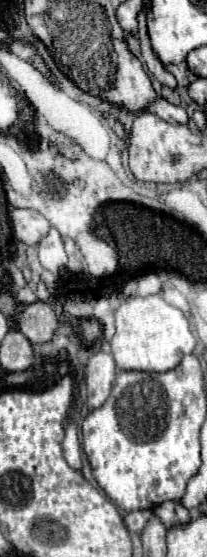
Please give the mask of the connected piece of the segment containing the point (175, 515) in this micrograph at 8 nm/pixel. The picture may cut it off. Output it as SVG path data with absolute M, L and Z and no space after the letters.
M166 502L166 504L160 504L158 508L154 508L154 514L162 520L162 524L170 530L178 524L186 524L190 520L188 516L188 510L182 508L178 502Z

